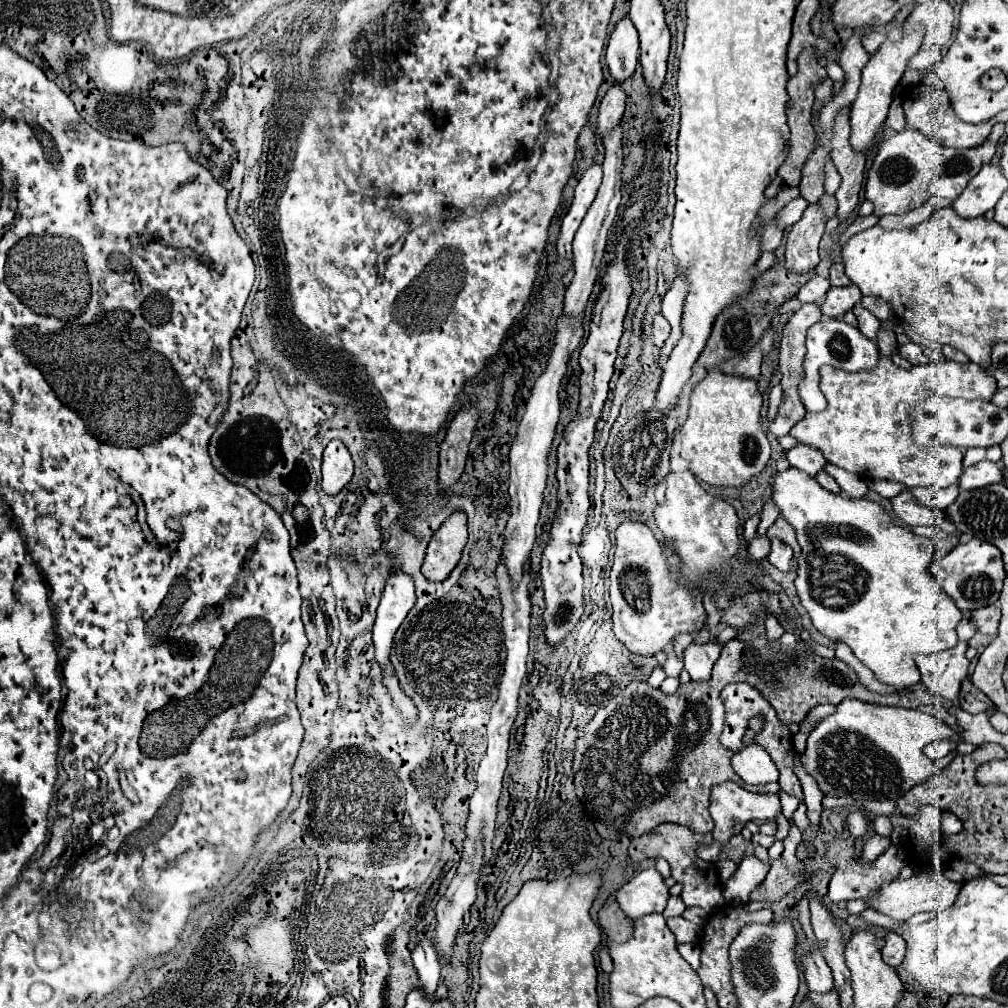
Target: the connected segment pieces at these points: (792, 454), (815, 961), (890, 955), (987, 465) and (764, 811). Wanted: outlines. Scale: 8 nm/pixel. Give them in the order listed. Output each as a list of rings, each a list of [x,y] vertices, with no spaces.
[[[797,444],[787,452],[787,462],[791,464],[791,468],[797,468],[809,476],[815,476],[827,464],[827,460],[821,456],[819,450],[803,444]]]
[[[819,950],[803,954],[799,958],[799,962],[801,962],[801,968],[803,968],[807,988],[811,992],[829,992],[829,990],[833,990],[831,968],[827,966],[827,962],[823,960]]]
[[[889,932],[885,938],[885,946],[883,946],[883,960],[897,968],[903,962],[905,956],[905,940],[901,936],[897,936],[895,932]]]
[[[985,460],[985,462],[965,468],[963,474],[959,476],[959,486],[961,490],[973,490],[973,488],[983,488],[987,484],[995,484],[1001,480],[1003,480],[1001,466],[997,462]]]
[[[723,782],[719,786],[713,786],[711,788],[711,816],[715,820],[715,828],[713,828],[715,840],[713,840],[711,846],[719,846],[719,844],[727,842],[727,840],[721,840],[721,838],[731,838],[731,836],[739,834],[747,820],[773,820],[781,811],[782,807],[778,795],[751,794],[735,782]]]

